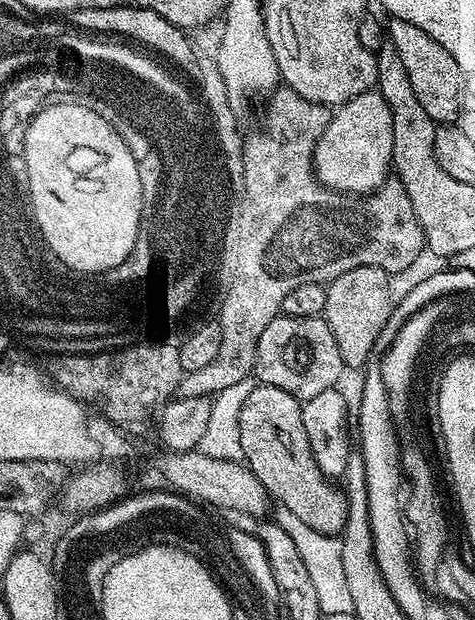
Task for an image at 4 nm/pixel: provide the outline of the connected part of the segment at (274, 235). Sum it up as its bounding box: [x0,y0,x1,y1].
[178,87,426,398]

